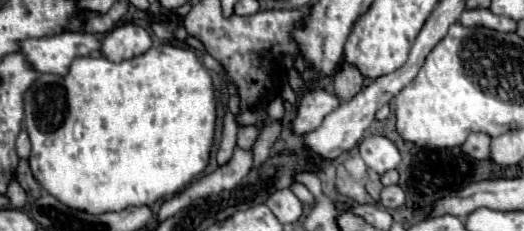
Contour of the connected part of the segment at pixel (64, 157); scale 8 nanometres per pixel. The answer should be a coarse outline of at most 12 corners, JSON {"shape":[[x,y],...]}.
{"shape":[[173,44],[25,94],[29,164],[111,212],[209,164],[215,88]]}

